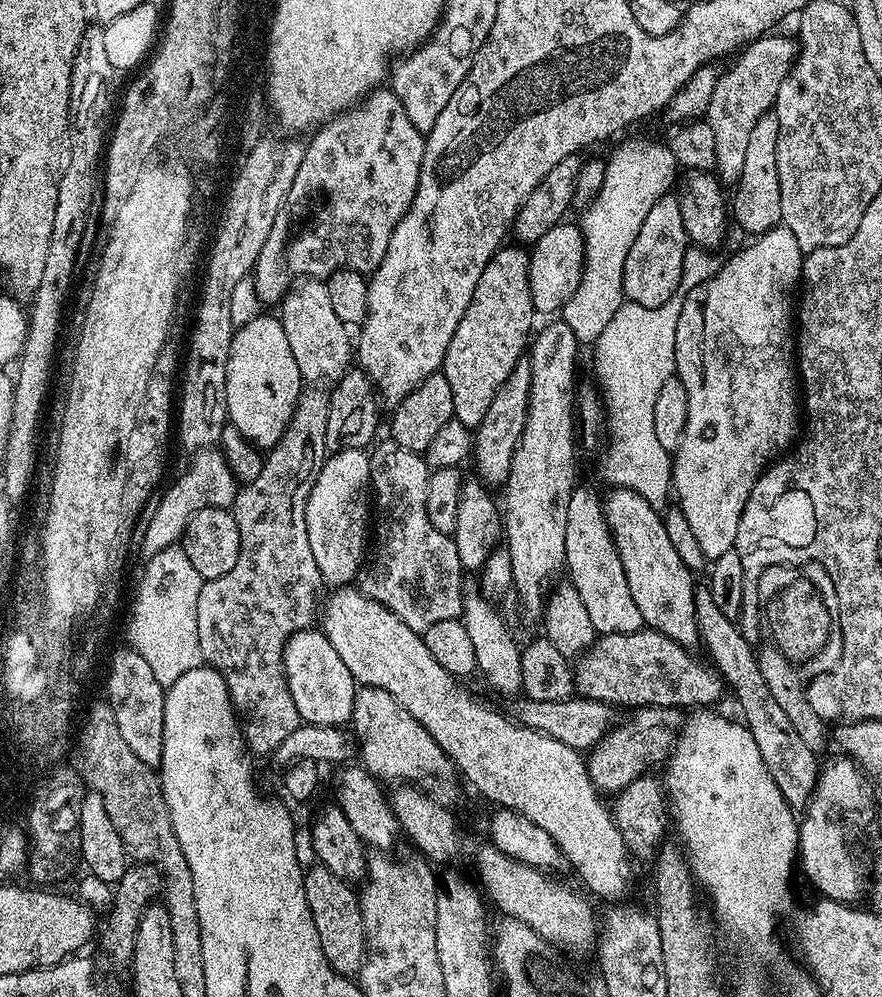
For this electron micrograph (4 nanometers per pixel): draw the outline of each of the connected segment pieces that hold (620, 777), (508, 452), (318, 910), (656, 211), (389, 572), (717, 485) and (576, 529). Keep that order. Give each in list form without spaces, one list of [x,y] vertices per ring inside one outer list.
[[[637,708],[636,720],[628,720],[625,724],[617,723],[598,741],[586,756],[588,773],[592,784],[601,794],[617,794],[624,787],[638,779],[639,776],[655,769],[655,764],[663,765],[672,755],[676,740],[680,737],[686,719],[679,708]]]
[[[522,358],[510,370],[510,378],[498,386],[498,394],[490,402],[486,410],[486,418],[474,430],[472,456],[476,460],[475,475],[489,489],[499,489],[510,474],[510,462],[514,458],[514,450],[520,445],[520,435],[526,426],[526,414],[530,402],[530,378],[532,377],[532,361]]]
[[[316,862],[313,865],[313,868],[305,869],[304,889],[311,918],[314,920],[315,930],[318,931],[319,942],[322,945],[322,952],[337,973],[355,975],[364,963],[367,952],[359,895],[349,881],[332,874],[324,864]]]
[[[663,196],[658,202],[654,202],[650,214],[646,214],[646,222],[642,222],[642,230],[638,230],[638,238],[634,238],[630,254],[626,254],[625,297],[638,306],[662,306],[662,302],[666,302],[675,292],[680,291],[682,258],[689,247],[686,226],[682,226],[679,196]]]
[[[384,438],[384,441],[378,444],[371,449],[368,457],[370,492],[374,497],[376,553],[373,556],[371,553],[359,577],[358,587],[374,602],[398,614],[398,618],[402,618],[402,622],[406,622],[410,630],[422,634],[430,626],[434,626],[434,622],[454,620],[462,616],[466,591],[465,573],[460,567],[455,539],[448,532],[434,530],[434,525],[430,522],[430,514],[426,514],[426,486],[430,471],[427,459],[414,450],[406,450],[406,446],[398,446],[398,442],[394,442],[391,438]]]
[[[773,226],[768,232],[763,232],[761,236],[745,243],[729,260],[727,257],[721,263],[720,269],[709,280],[703,280],[701,284],[684,293],[682,314],[678,318],[678,334],[676,335],[675,375],[682,382],[682,386],[686,386],[688,421],[683,431],[683,438],[673,455],[673,489],[675,495],[678,494],[676,498],[679,506],[686,514],[686,520],[697,537],[698,546],[701,546],[704,557],[708,560],[721,557],[726,550],[735,548],[738,522],[742,518],[742,510],[745,508],[746,499],[750,496],[750,490],[756,484],[760,473],[769,467],[770,461],[779,457],[793,443],[792,435],[796,432],[796,415],[801,415],[802,412],[801,405],[798,403],[798,364],[794,359],[794,293],[802,280],[804,257],[805,253],[801,252],[794,234],[790,234],[790,230],[783,226]]]
[[[578,486],[570,494],[570,507],[566,509],[566,550],[564,551],[564,563],[566,565],[566,572],[569,572],[570,582],[578,590],[578,594],[582,598],[582,603],[586,606],[586,611],[590,614],[590,622],[594,622],[597,633],[607,634],[610,632],[638,632],[641,631],[644,619],[642,614],[638,614],[638,606],[634,606],[634,598],[630,598],[630,586],[626,582],[626,574],[622,570],[622,562],[618,558],[618,550],[614,546],[612,541],[612,535],[608,529],[607,524],[604,522],[602,515],[602,496],[601,493],[596,493],[592,488],[584,488],[584,486]]]

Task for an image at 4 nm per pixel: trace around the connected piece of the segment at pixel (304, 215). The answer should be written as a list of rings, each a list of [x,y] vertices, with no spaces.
[[[381,86],[368,93],[359,104],[341,112],[319,125],[315,129],[312,141],[307,141],[302,166],[298,166],[298,174],[294,174],[294,182],[274,218],[274,226],[270,230],[270,238],[266,238],[266,246],[262,246],[262,254],[257,258],[256,265],[252,271],[256,294],[263,304],[277,305],[287,292],[287,285],[284,280],[295,281],[299,278],[327,278],[339,268],[352,268],[356,272],[370,274],[380,265],[382,258],[386,254],[386,246],[390,246],[390,234],[394,234],[394,226],[404,217],[404,211],[412,205],[414,194],[418,190],[418,178],[422,170],[422,158],[424,157],[425,133],[418,131],[414,122],[410,122],[406,109],[402,107],[402,102],[392,92],[391,87]]]

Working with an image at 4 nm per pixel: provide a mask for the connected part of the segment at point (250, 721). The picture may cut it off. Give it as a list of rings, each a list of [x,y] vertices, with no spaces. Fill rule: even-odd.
[[[320,386],[305,387],[294,406],[294,414],[290,418],[290,422],[286,426],[282,438],[263,457],[264,465],[262,466],[261,473],[258,474],[258,478],[245,483],[239,489],[236,493],[236,500],[231,506],[232,517],[238,522],[238,538],[240,539],[238,562],[234,562],[234,566],[230,569],[230,574],[222,574],[222,578],[203,581],[200,586],[200,593],[198,594],[198,642],[200,643],[200,655],[211,667],[222,674],[222,678],[226,682],[228,693],[232,699],[232,709],[236,712],[236,719],[240,722],[240,733],[244,735],[244,742],[248,746],[249,753],[255,754],[257,757],[259,757],[258,755],[271,757],[275,754],[278,746],[282,746],[282,742],[286,742],[286,738],[290,738],[290,734],[294,734],[294,730],[300,727],[302,723],[298,709],[294,706],[294,702],[291,701],[290,687],[287,685],[287,676],[284,673],[283,652],[287,640],[296,631],[311,629],[314,624],[312,619],[315,616],[317,619],[318,616],[318,601],[321,599],[320,588],[322,589],[322,581],[318,566],[314,562],[314,553],[310,551],[310,534],[306,534],[306,502],[310,498],[310,490],[322,470],[326,453],[328,452],[328,447],[326,446],[326,418],[330,418],[328,392]]]

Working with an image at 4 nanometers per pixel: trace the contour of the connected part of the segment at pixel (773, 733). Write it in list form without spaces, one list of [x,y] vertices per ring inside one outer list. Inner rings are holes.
[[[697,587],[695,618],[698,622],[701,643],[703,647],[708,648],[713,660],[711,663],[716,667],[721,679],[738,698],[744,716],[743,723],[758,744],[767,772],[774,778],[778,790],[782,791],[784,800],[794,810],[806,808],[819,776],[818,754],[810,750],[810,746],[799,737],[786,715],[786,710],[775,701],[774,694],[771,694],[762,676],[759,657],[753,643],[741,634],[739,625],[726,612],[718,609],[709,587]]]

